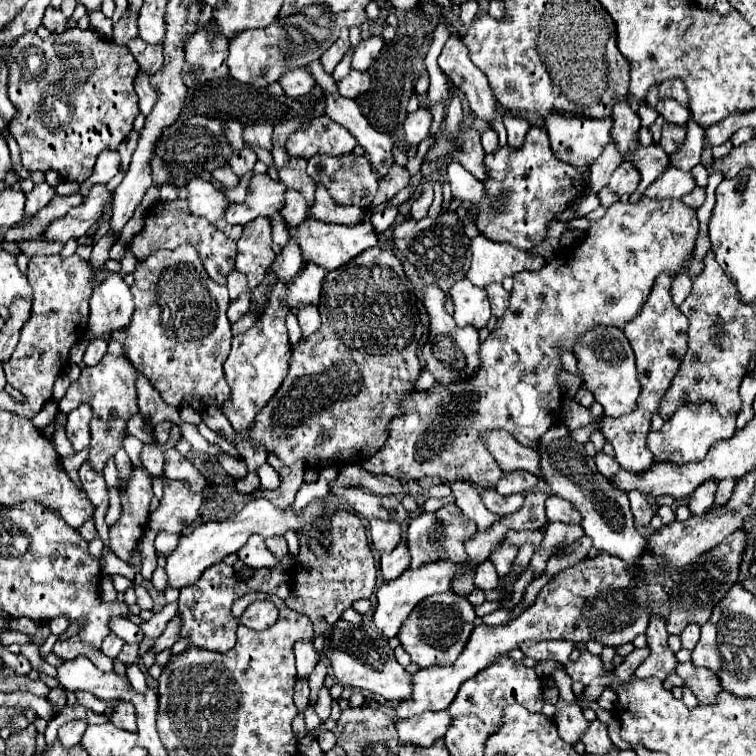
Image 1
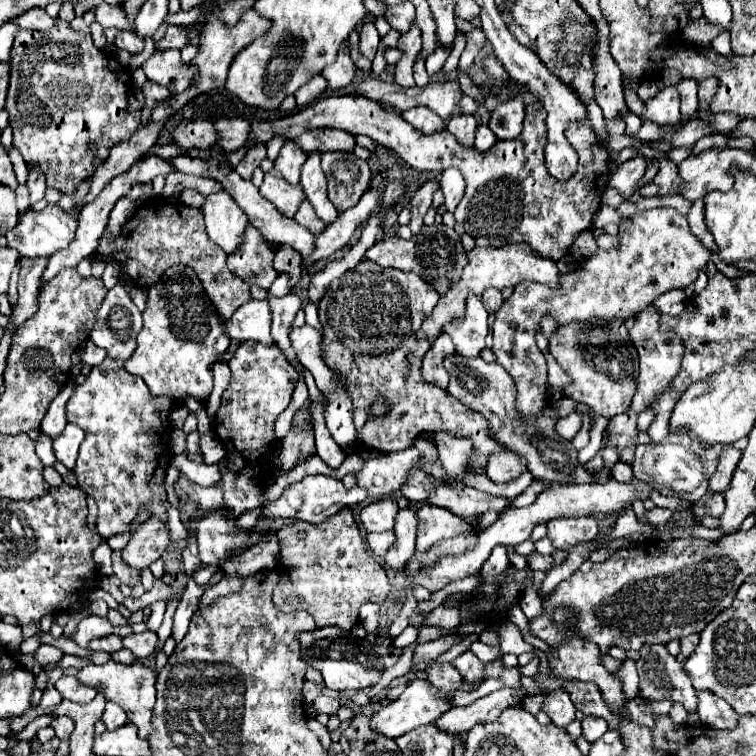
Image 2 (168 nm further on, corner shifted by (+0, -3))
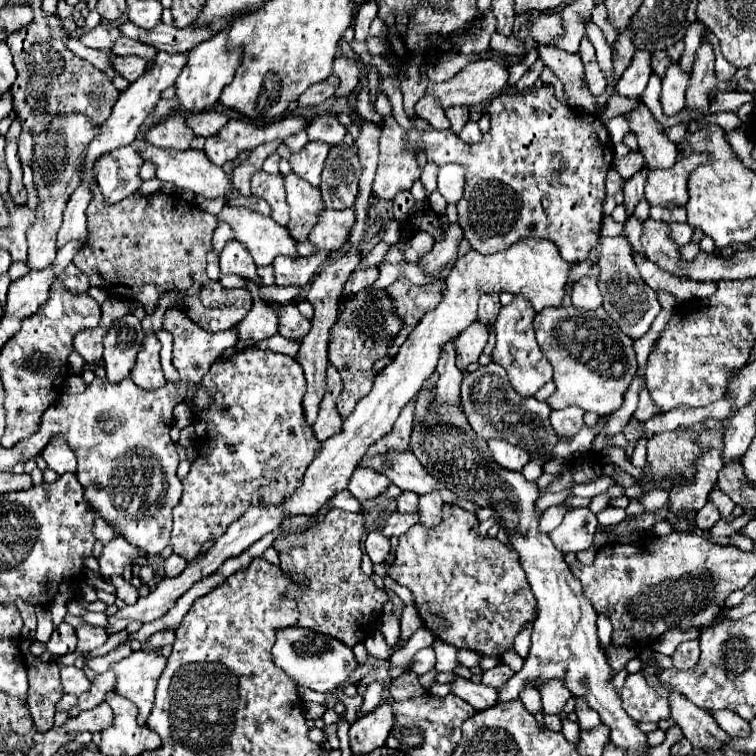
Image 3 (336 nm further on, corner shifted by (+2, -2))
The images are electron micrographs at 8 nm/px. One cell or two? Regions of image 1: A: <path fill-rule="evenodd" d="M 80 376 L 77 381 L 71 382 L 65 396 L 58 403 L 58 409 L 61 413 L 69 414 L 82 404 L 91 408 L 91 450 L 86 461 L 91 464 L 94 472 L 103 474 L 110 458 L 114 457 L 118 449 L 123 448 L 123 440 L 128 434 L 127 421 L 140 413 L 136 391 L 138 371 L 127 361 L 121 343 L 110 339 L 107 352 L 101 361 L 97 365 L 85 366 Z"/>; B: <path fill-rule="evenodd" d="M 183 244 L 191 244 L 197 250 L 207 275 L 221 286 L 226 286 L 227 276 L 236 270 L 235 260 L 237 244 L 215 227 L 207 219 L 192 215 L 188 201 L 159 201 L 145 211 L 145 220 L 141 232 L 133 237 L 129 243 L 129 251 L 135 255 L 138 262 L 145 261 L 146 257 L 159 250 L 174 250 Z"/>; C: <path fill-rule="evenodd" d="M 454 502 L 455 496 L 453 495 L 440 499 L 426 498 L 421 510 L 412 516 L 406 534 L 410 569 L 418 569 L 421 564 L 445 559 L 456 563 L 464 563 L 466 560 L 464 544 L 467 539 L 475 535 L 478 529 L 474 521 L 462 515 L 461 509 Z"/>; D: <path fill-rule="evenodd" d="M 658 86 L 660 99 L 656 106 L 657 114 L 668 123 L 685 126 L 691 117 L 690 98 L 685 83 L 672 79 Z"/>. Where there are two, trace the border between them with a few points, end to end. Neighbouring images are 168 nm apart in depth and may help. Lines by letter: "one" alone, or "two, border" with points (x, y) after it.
A: one
B: one
C: two, border (453, 503), (447, 502), (431, 512), (421, 509)
D: two, border (660, 97), (674, 98), (688, 110)

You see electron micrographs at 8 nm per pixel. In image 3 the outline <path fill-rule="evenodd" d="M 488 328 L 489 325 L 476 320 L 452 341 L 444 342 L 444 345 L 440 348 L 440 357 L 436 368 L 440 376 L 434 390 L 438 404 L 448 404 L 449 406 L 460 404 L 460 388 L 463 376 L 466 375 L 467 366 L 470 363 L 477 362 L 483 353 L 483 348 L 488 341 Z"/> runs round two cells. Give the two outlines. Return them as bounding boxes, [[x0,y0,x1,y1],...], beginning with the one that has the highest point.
[[456,320,489,375],[434,338,464,406]]

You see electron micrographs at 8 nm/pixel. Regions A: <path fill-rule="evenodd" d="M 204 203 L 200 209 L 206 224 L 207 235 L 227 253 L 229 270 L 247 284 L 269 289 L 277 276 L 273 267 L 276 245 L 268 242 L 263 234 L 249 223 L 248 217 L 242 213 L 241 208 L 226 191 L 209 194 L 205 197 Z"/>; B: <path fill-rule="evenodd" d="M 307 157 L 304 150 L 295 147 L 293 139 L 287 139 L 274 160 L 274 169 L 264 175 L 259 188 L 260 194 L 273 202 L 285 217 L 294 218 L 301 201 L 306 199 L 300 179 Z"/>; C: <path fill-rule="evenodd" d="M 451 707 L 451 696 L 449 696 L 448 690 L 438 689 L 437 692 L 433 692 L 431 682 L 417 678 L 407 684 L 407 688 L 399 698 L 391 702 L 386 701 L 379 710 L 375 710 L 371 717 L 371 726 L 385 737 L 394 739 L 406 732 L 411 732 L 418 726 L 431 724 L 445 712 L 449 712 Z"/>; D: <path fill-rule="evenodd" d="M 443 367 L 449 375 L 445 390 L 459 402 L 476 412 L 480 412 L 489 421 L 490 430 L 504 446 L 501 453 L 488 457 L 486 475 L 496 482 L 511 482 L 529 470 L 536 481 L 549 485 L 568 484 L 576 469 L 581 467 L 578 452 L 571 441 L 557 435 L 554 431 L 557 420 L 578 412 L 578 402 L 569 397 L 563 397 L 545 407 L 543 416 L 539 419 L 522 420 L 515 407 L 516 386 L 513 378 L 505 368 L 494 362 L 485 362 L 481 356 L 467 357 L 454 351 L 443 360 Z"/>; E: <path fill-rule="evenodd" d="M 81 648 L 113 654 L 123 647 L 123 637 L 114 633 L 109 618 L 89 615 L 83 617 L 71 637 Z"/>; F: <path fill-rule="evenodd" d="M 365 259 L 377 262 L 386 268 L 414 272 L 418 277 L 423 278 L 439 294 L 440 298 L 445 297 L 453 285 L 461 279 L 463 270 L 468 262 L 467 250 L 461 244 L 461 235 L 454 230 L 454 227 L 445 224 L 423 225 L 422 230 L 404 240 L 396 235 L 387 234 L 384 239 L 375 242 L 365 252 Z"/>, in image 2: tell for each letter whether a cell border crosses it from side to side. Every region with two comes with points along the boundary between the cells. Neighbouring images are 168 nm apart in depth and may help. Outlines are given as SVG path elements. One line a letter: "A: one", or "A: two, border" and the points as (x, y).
A: two, border (249, 223), (244, 229), (240, 244), (234, 251), (227, 254)
B: two, border (273, 169), (290, 184), (299, 185)
C: one
D: two, border (504, 448), (507, 447), (519, 453), (525, 459), (528, 469)
E: two, border (113, 633), (107, 636), (96, 637), (88, 647)
F: one

